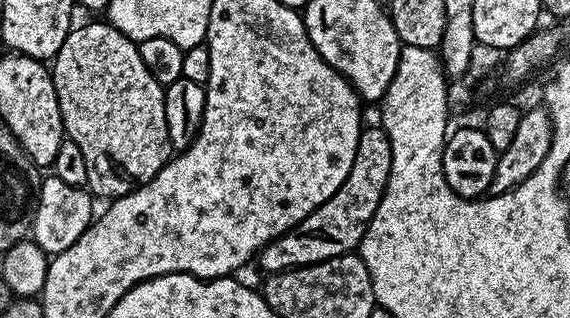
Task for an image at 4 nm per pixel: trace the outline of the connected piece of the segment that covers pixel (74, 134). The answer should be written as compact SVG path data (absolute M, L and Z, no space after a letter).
M107 21L76 26L65 37L61 49L49 67L51 80L57 89L57 101L63 118L66 138L71 139L85 156L86 190L106 201L120 199L122 195L148 183L172 158L169 125L165 125L164 87L145 69L137 43L121 34Z

